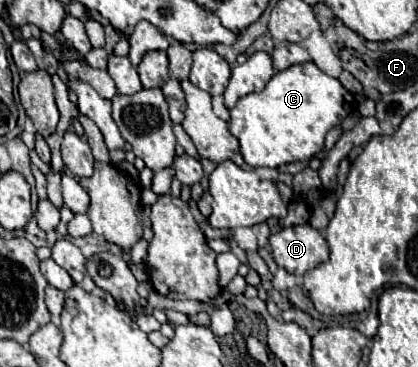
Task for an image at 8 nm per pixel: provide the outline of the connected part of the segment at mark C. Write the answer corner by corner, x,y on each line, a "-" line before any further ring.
313,62
295,64
277,72
259,94
239,98
235,108
231,108
229,130
239,140
245,162
253,168
279,168
287,162
311,160
323,150
325,134
353,112
355,104
349,102
347,96
353,94

